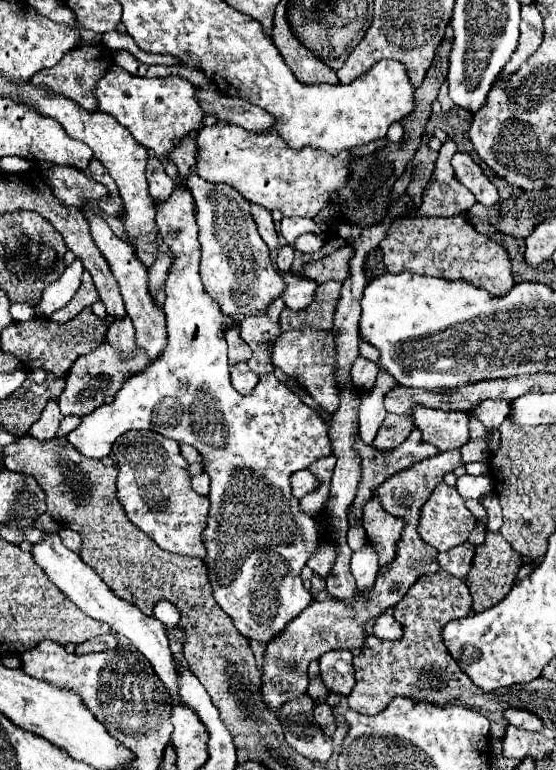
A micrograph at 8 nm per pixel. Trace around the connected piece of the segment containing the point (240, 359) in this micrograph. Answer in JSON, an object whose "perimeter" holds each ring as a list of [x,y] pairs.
{"perimeter":[[[239,329],[225,331],[225,339],[229,345],[229,363],[231,367],[235,363],[247,363],[251,359],[251,347],[239,337]]]}

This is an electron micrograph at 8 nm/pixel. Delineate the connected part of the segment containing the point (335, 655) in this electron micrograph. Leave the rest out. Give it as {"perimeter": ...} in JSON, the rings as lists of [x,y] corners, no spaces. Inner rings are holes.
{"perimeter":[[[331,651],[319,659],[319,675],[329,691],[349,695],[353,681],[353,653],[351,651]]]}

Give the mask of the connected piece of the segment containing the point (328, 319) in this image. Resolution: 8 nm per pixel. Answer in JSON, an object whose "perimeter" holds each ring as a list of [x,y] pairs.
{"perimeter":[[[327,281],[317,287],[315,299],[313,299],[311,307],[307,307],[307,311],[283,309],[283,313],[279,317],[281,329],[289,331],[289,329],[311,327],[311,329],[319,329],[319,331],[329,331],[333,327],[333,313],[335,313],[335,305],[339,299],[339,289],[341,289],[341,283]]]}

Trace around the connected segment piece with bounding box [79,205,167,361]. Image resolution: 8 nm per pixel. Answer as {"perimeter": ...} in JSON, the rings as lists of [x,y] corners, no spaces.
{"perimeter":[[[83,205],[79,209],[83,211],[83,215],[89,223],[89,231],[91,231],[95,245],[99,247],[99,251],[107,259],[107,263],[109,263],[109,267],[111,267],[111,271],[113,271],[113,275],[121,287],[121,295],[125,299],[125,311],[135,325],[137,345],[141,345],[147,351],[149,359],[153,361],[163,351],[163,347],[167,343],[167,331],[165,331],[165,313],[163,313],[163,309],[159,309],[153,303],[153,299],[147,291],[147,269],[143,267],[143,263],[139,263],[139,259],[135,259],[135,249],[129,243],[121,241],[117,235],[113,235],[113,231],[105,223],[105,219],[95,209],[89,209],[87,205]]]}

